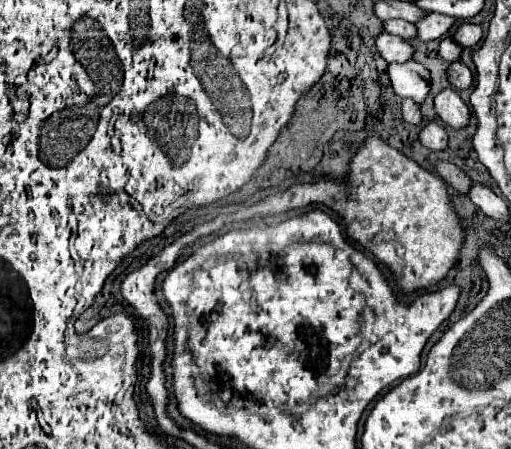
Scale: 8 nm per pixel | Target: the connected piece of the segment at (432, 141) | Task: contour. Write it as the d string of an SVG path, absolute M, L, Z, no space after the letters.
M428 120L422 126L422 130L418 132L418 140L430 150L444 150L448 146L448 134L436 120Z

